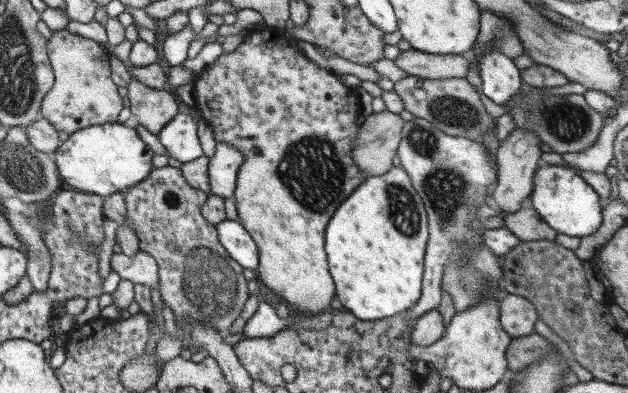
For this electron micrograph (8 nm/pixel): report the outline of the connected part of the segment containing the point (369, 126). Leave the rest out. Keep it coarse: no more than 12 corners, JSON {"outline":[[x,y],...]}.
{"outline":[[388,110],[367,116],[354,140],[356,165],[385,174],[404,123]]}

